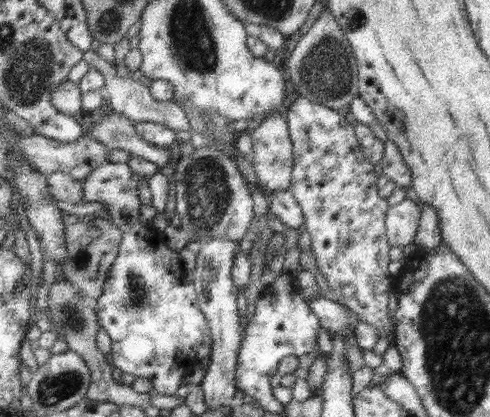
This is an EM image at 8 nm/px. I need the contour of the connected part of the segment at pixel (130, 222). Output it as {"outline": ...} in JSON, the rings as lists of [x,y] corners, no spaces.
{"outline":[[[110,162],[101,165],[101,168],[92,171],[92,173],[83,181],[84,200],[90,203],[98,202],[108,207],[107,211],[109,211],[112,223],[116,224],[123,231],[121,250],[116,258],[115,265],[112,266],[110,278],[108,278],[105,283],[103,294],[93,304],[97,311],[97,316],[99,317],[99,324],[113,341],[109,355],[112,365],[118,367],[118,369],[124,373],[134,375],[136,378],[148,378],[149,380],[152,380],[154,390],[162,395],[176,395],[176,391],[180,389],[184,377],[189,375],[192,368],[195,365],[202,363],[205,357],[211,357],[215,341],[212,339],[211,327],[208,323],[207,317],[199,306],[199,295],[195,290],[195,282],[191,278],[192,275],[187,274],[187,272],[184,271],[184,267],[182,267],[182,263],[180,263],[180,255],[178,255],[176,251],[172,251],[170,247],[156,247],[156,245],[160,245],[160,241],[156,241],[156,231],[154,231],[154,226],[146,227],[141,220],[142,204],[140,203],[140,197],[138,197],[138,188],[140,188],[141,181],[144,181],[145,178],[146,177],[137,174],[135,171],[132,171],[132,168],[128,163]]]}

